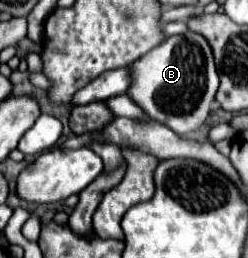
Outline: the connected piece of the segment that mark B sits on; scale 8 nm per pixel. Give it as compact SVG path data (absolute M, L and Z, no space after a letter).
M195 31L167 37L167 41L163 41L159 47L151 49L131 65L131 77L135 77L129 87L133 101L143 107L143 111L153 121L171 127L171 131L175 131L177 135L197 131L205 123L219 89L213 51L207 39L203 35L197 35Z

